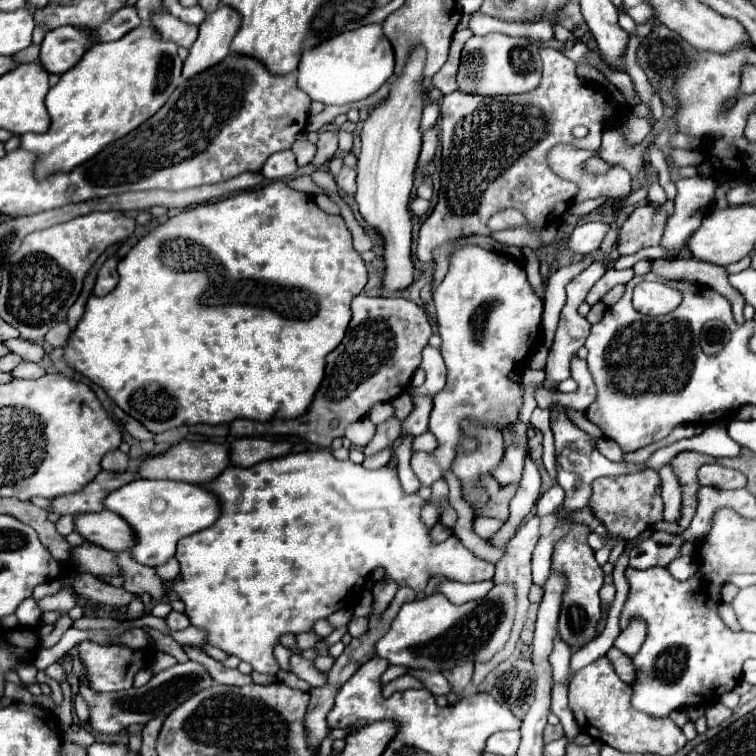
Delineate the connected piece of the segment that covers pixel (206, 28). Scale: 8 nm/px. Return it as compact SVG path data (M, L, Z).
M220 6L216 12L208 14L206 20L200 24L200 36L192 44L188 58L184 60L182 76L190 78L206 68L218 64L218 60L230 54L230 42L238 32L240 16L238 12Z

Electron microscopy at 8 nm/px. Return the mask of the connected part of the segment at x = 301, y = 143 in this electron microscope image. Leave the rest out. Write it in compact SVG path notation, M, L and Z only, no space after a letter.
M298 140L298 142L292 144L292 152L296 154L298 166L306 166L308 162L312 162L312 158L316 154L316 146L308 140Z

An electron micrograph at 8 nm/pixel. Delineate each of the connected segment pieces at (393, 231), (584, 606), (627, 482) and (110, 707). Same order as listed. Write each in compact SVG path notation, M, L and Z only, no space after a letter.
M414 46L410 56L406 58L402 74L394 80L390 94L384 102L374 106L362 126L362 152L358 158L358 192L356 202L360 206L362 218L378 228L378 232L386 240L384 248L384 288L390 292L406 290L412 284L412 218L408 212L410 190L414 184L418 154L422 146L420 120L422 110L426 106L426 86L424 86L424 62L426 50L424 46Z
M572 522L572 530L556 544L556 550L552 556L552 568L566 574L568 578L568 588L564 594L562 612L558 620L560 638L566 640L568 646L584 646L590 640L594 640L596 624L602 618L598 590L604 584L604 572L600 570L600 564L594 558L594 550L588 546L588 534L590 534L588 526Z
M650 470L624 476L598 478L592 484L592 496L588 508L606 526L612 536L622 536L624 540L636 538L640 532L656 526L662 520L662 496L660 496L660 476Z
M188 660L184 664L176 664L172 668L166 668L158 672L146 686L142 688L130 688L122 692L108 692L108 694L96 694L86 684L80 684L80 694L90 704L90 726L96 732L104 734L118 734L120 730L126 730L130 724L146 724L156 716L168 716L178 704L186 702L190 696L198 694L200 690L206 690L214 684L212 676L202 668L202 664Z

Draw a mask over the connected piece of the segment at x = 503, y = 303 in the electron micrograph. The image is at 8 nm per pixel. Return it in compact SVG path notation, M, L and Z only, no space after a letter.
M464 246L456 250L450 258L450 272L442 280L442 284L434 290L434 302L438 312L438 330L442 336L442 356L448 368L448 384L442 392L434 396L434 408L430 414L430 432L440 442L440 448L434 452L418 452L412 456L412 468L420 478L422 486L430 486L442 478L442 472L454 464L456 446L460 444L464 450L472 450L476 446L474 438L466 438L460 430L462 420L480 420L492 422L498 428L510 426L518 420L522 408L522 392L520 386L514 384L508 374L518 364L524 364L528 356L536 348L538 330L542 324L542 300L534 294L532 286L526 280L526 272L518 262L508 254L488 252L478 246Z

